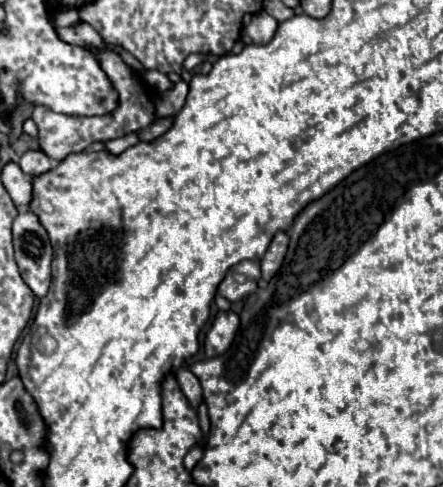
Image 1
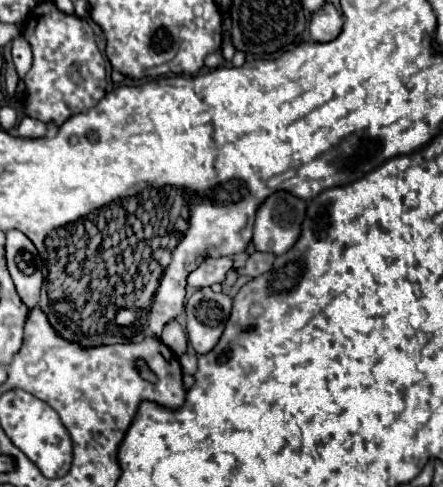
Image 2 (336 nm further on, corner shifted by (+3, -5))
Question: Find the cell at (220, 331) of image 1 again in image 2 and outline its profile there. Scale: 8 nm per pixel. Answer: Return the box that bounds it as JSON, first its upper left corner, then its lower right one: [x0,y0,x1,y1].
[187,287,231,355]

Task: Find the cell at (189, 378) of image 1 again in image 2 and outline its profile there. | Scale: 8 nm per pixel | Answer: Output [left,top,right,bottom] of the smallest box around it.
[161,321,187,357]

